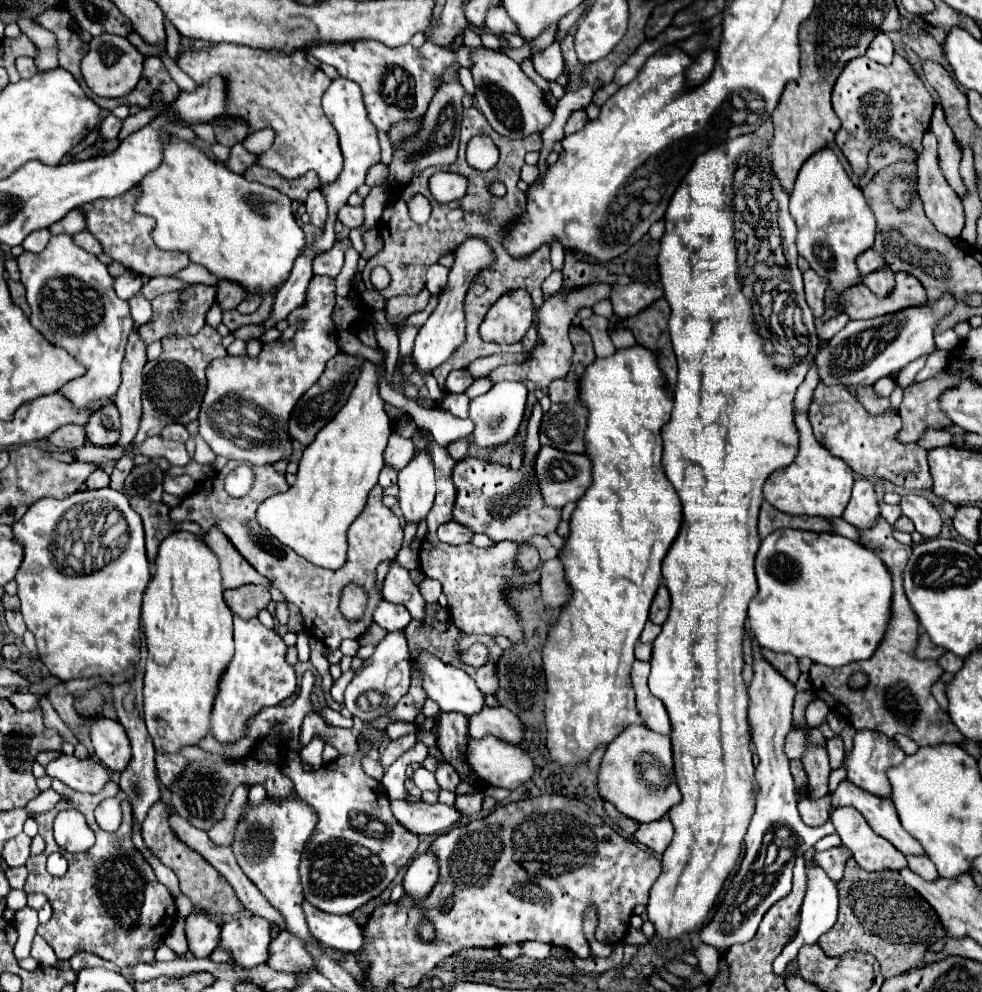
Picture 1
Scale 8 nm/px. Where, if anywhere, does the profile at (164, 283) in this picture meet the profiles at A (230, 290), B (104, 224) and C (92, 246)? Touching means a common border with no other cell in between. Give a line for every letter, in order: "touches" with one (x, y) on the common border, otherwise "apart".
A: apart
B: touches (162, 275)
C: apart

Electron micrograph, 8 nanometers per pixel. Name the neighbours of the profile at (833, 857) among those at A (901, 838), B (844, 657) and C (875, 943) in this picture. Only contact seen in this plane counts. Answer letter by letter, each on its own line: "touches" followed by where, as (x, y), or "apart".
A: apart
B: apart
C: touches (844, 869)

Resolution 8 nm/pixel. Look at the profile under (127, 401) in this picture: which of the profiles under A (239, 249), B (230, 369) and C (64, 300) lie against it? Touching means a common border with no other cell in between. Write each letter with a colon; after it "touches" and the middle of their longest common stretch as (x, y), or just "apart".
A: apart
B: apart
C: touches (121, 363)

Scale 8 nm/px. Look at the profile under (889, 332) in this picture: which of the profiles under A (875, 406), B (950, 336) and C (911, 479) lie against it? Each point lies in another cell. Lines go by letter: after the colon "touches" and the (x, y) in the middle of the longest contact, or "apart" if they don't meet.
A: touches (862, 386)
B: touches (934, 340)
C: touches (833, 384)

